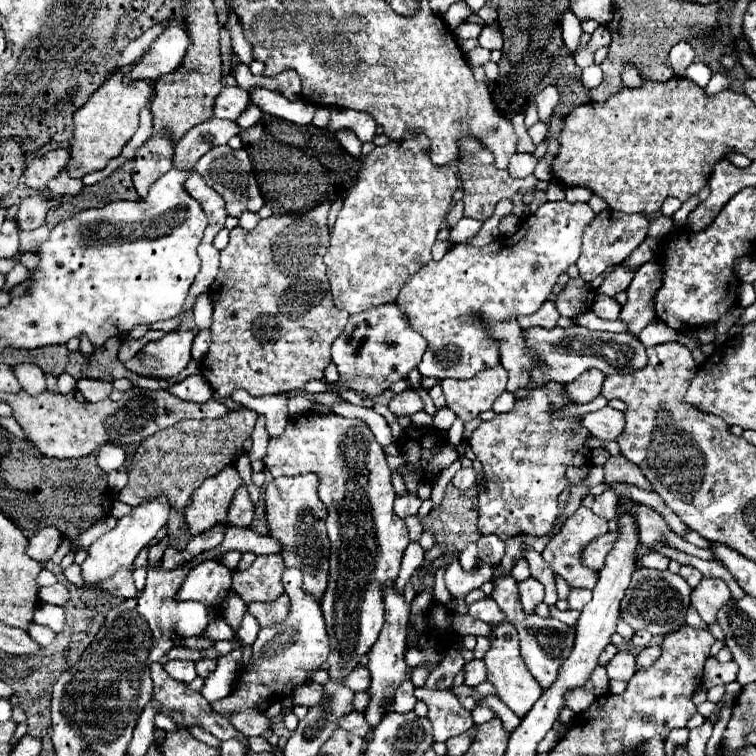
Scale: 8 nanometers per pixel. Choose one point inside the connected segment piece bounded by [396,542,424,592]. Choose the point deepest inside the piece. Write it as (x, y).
(412, 558)

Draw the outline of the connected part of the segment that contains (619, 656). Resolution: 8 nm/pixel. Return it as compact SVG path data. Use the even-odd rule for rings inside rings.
M616 652L616 656L606 664L610 680L630 680L636 672L636 658L630 652Z

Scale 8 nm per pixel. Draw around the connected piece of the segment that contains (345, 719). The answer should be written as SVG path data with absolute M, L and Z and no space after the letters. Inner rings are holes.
M350 712L350 714L346 714L346 716L342 716L342 720L338 720L338 728L342 728L342 730L348 730L348 732L352 732L352 734L356 734L356 736L366 736L366 732L368 732L368 722L364 720L364 714L362 712Z

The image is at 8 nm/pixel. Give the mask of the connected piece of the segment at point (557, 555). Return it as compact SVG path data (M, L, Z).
M580 506L580 508L564 522L564 528L562 528L556 536L550 538L550 542L546 544L542 556L544 556L544 560L550 564L550 568L552 568L556 574L560 574L560 576L570 584L570 588L594 588L594 584L596 584L596 580L598 580L598 572L582 566L582 562L580 562L580 550L582 550L590 540L594 540L596 536L604 534L606 530L608 530L608 522L606 522L606 520L602 520L600 516L596 516L592 510Z

